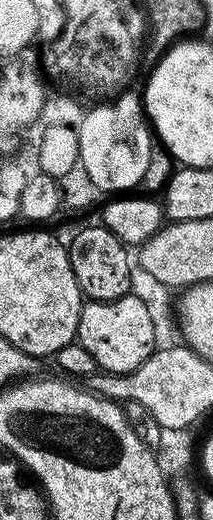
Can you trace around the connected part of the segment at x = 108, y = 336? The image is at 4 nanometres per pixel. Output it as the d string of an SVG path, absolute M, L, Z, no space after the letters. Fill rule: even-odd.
M126 295L116 301L88 300L79 316L77 344L93 355L96 366L105 373L133 373L157 348L155 321L151 309L139 297Z

